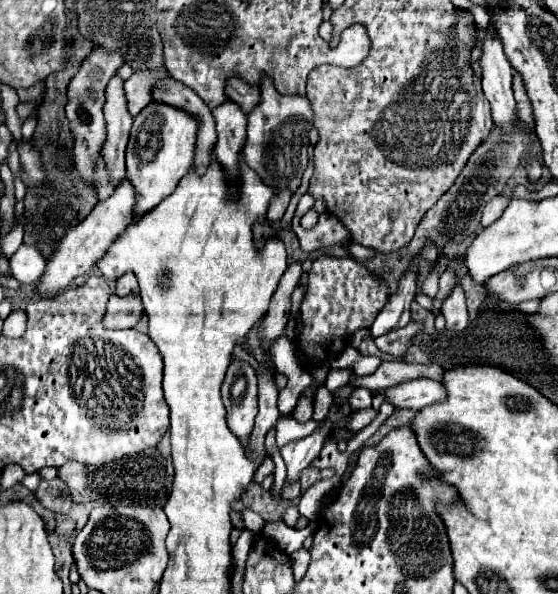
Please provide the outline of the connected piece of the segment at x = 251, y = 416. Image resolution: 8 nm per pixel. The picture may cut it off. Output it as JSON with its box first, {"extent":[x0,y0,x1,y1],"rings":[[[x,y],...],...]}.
{"extent":[221,360,257,444],"rings":[[[233,360],[229,364],[227,376],[221,386],[223,404],[229,416],[229,428],[239,436],[241,444],[247,444],[247,438],[257,416],[257,374],[249,362]]]}

